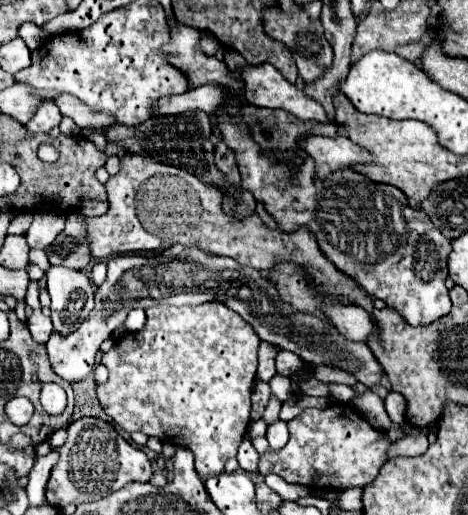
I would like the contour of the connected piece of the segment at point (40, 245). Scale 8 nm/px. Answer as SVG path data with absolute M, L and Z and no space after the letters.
M34 213L34 221L26 233L30 249L44 249L54 243L58 233L64 229L64 215L56 213Z

